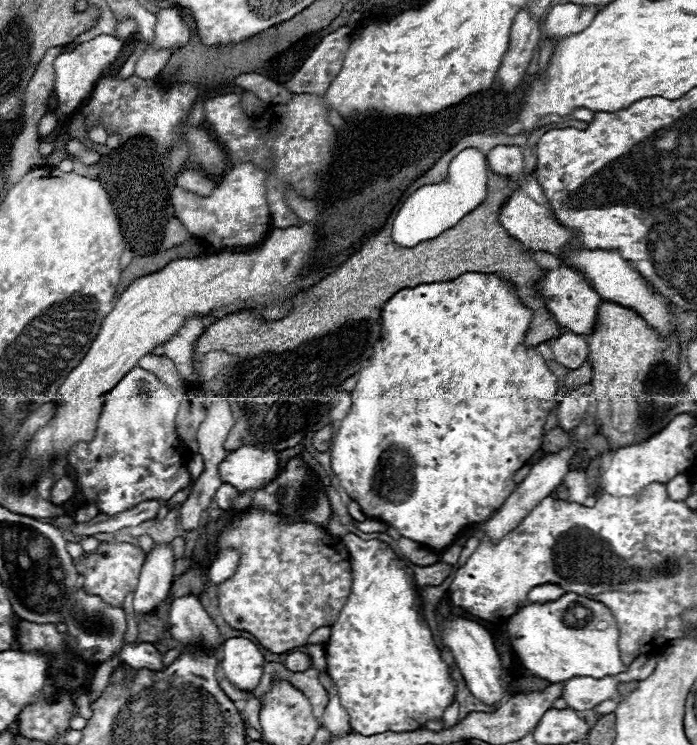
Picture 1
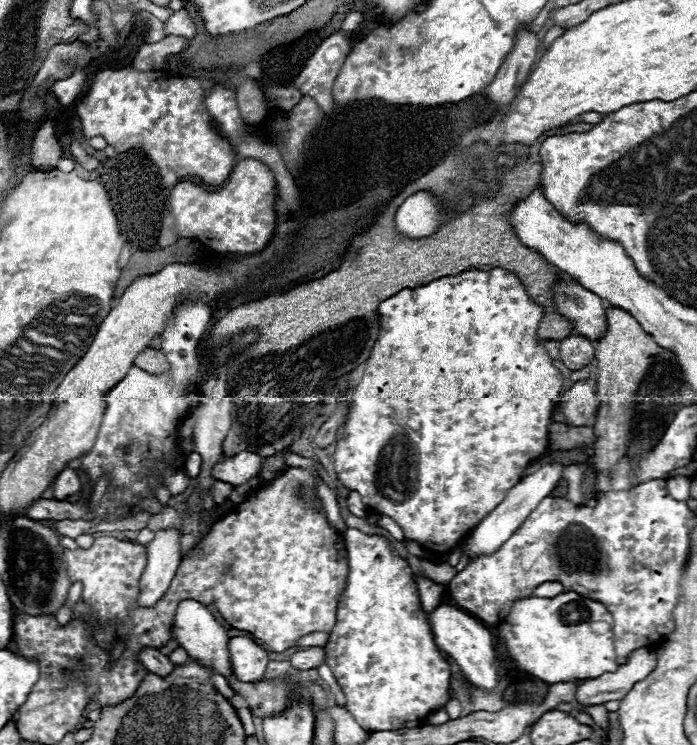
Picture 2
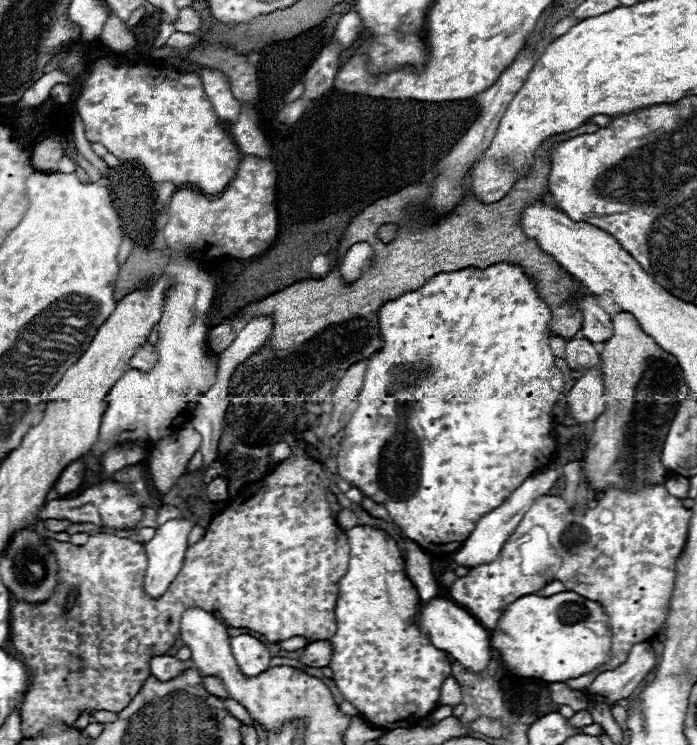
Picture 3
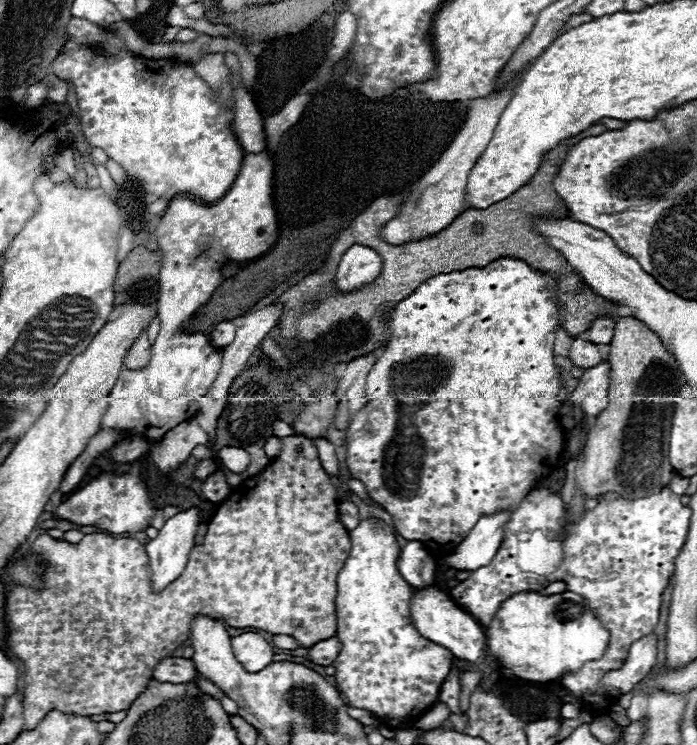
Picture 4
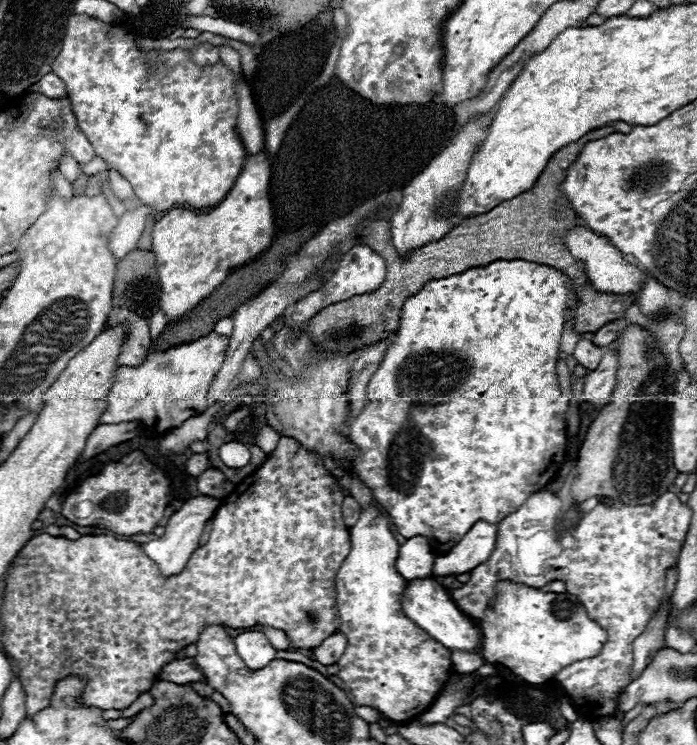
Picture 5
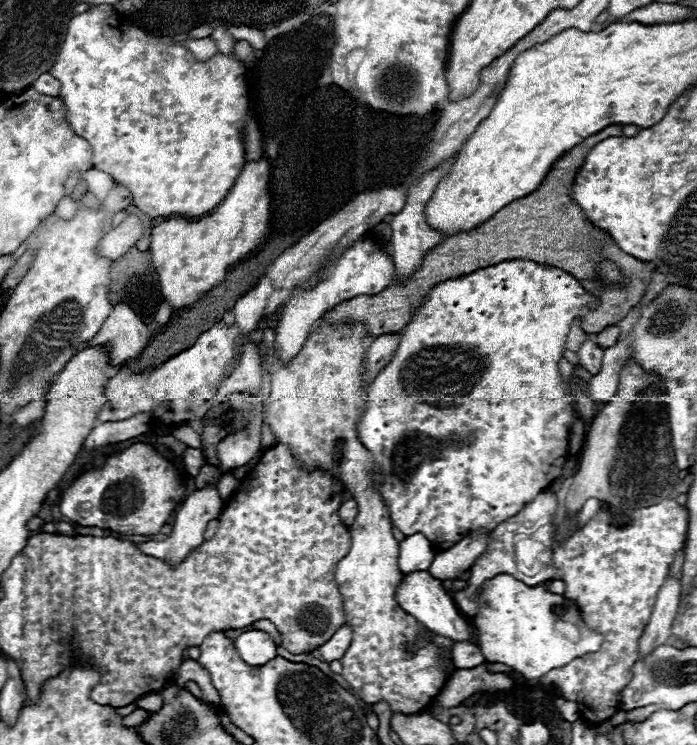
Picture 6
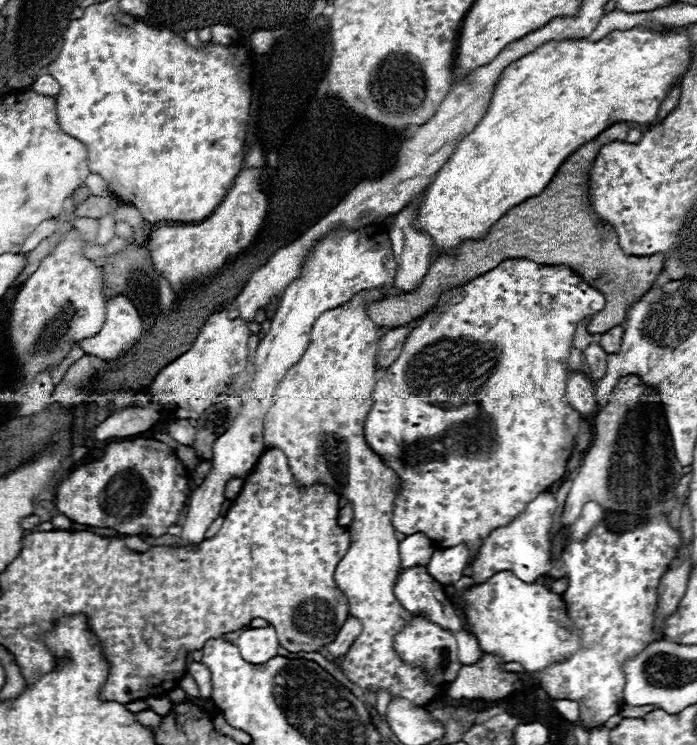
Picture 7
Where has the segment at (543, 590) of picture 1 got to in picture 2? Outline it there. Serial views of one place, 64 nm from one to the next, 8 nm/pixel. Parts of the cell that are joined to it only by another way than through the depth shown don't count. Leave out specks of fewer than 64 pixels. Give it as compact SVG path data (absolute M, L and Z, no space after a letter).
M544 582L542 586L534 588L532 596L536 596L536 598L554 598L554 596L558 596L562 592L566 592L566 590L562 588L560 582Z

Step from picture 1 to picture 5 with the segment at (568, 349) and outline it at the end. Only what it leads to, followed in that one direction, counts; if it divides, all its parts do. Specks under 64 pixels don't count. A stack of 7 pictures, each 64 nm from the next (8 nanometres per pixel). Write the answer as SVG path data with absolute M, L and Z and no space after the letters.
M580 340L580 342L576 344L572 356L574 356L574 360L576 360L580 366L584 366L584 368L588 368L588 370L594 370L594 368L598 366L600 358L602 358L602 350L600 350L600 346L592 344L590 340Z

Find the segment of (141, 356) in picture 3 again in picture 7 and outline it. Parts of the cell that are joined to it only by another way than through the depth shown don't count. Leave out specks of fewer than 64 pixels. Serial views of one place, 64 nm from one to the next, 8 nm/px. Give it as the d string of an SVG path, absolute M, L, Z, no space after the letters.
M116 296L108 298L102 330L92 338L80 340L78 346L88 354L94 354L106 362L114 362L140 340L142 332L144 324L138 310L128 298Z

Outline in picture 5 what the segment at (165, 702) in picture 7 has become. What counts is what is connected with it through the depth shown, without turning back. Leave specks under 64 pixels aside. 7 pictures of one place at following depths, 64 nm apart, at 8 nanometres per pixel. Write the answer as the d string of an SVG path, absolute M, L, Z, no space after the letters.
M148 693L142 694L136 699L132 706L122 712L122 718L131 717L138 711L150 707L153 703L154 700Z

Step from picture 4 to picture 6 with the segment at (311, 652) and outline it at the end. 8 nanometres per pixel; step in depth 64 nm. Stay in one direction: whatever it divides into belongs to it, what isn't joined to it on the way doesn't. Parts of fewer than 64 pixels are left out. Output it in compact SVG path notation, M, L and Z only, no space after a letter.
M342 626L342 628L334 634L334 638L330 638L330 642L324 642L324 644L318 648L318 652L320 652L322 660L330 664L330 662L340 660L340 658L344 656L344 652L346 652L348 646L350 646L350 642L352 642L352 630L350 630L348 626Z

